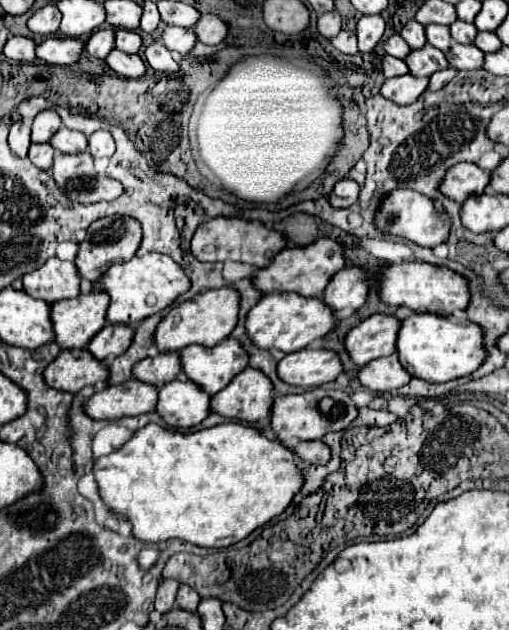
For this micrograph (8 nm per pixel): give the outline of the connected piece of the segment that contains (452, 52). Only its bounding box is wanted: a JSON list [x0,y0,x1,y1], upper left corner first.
[445,43,483,71]

